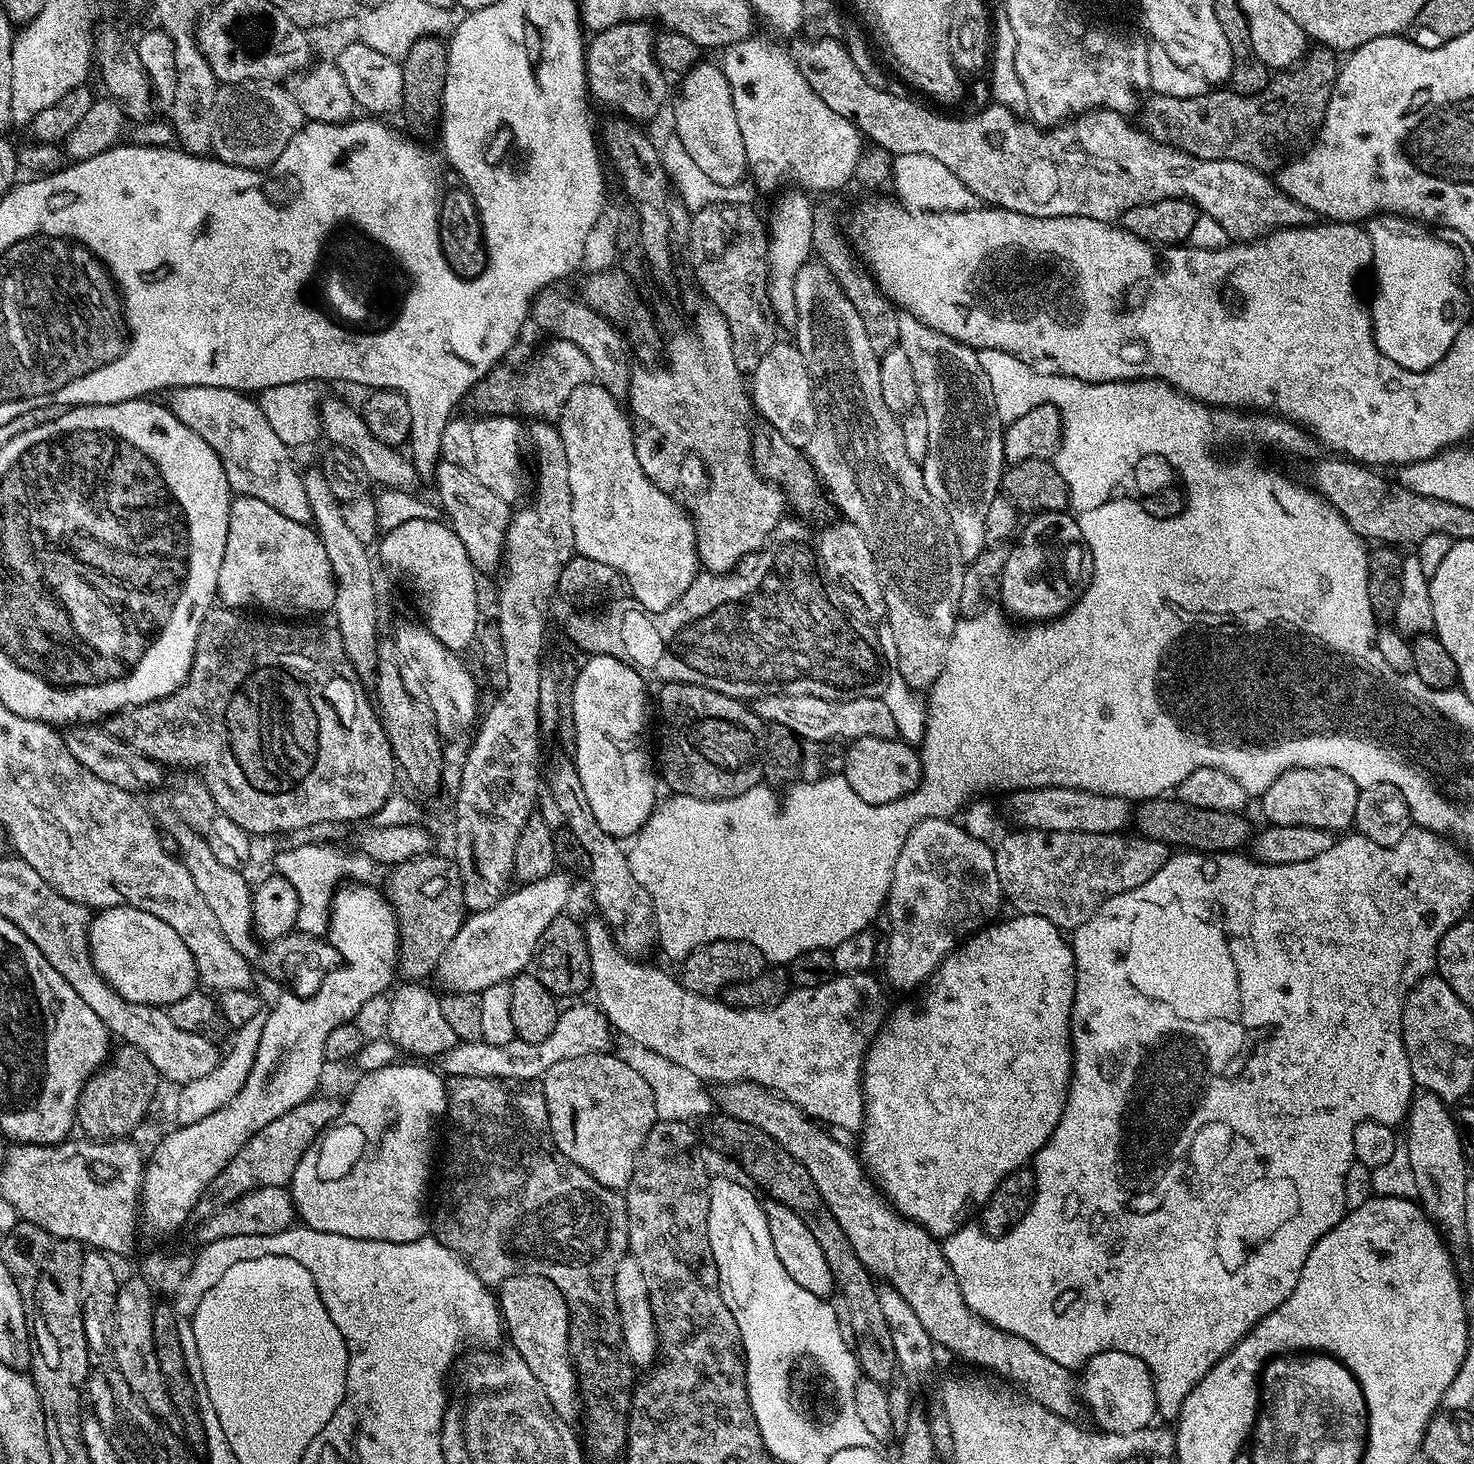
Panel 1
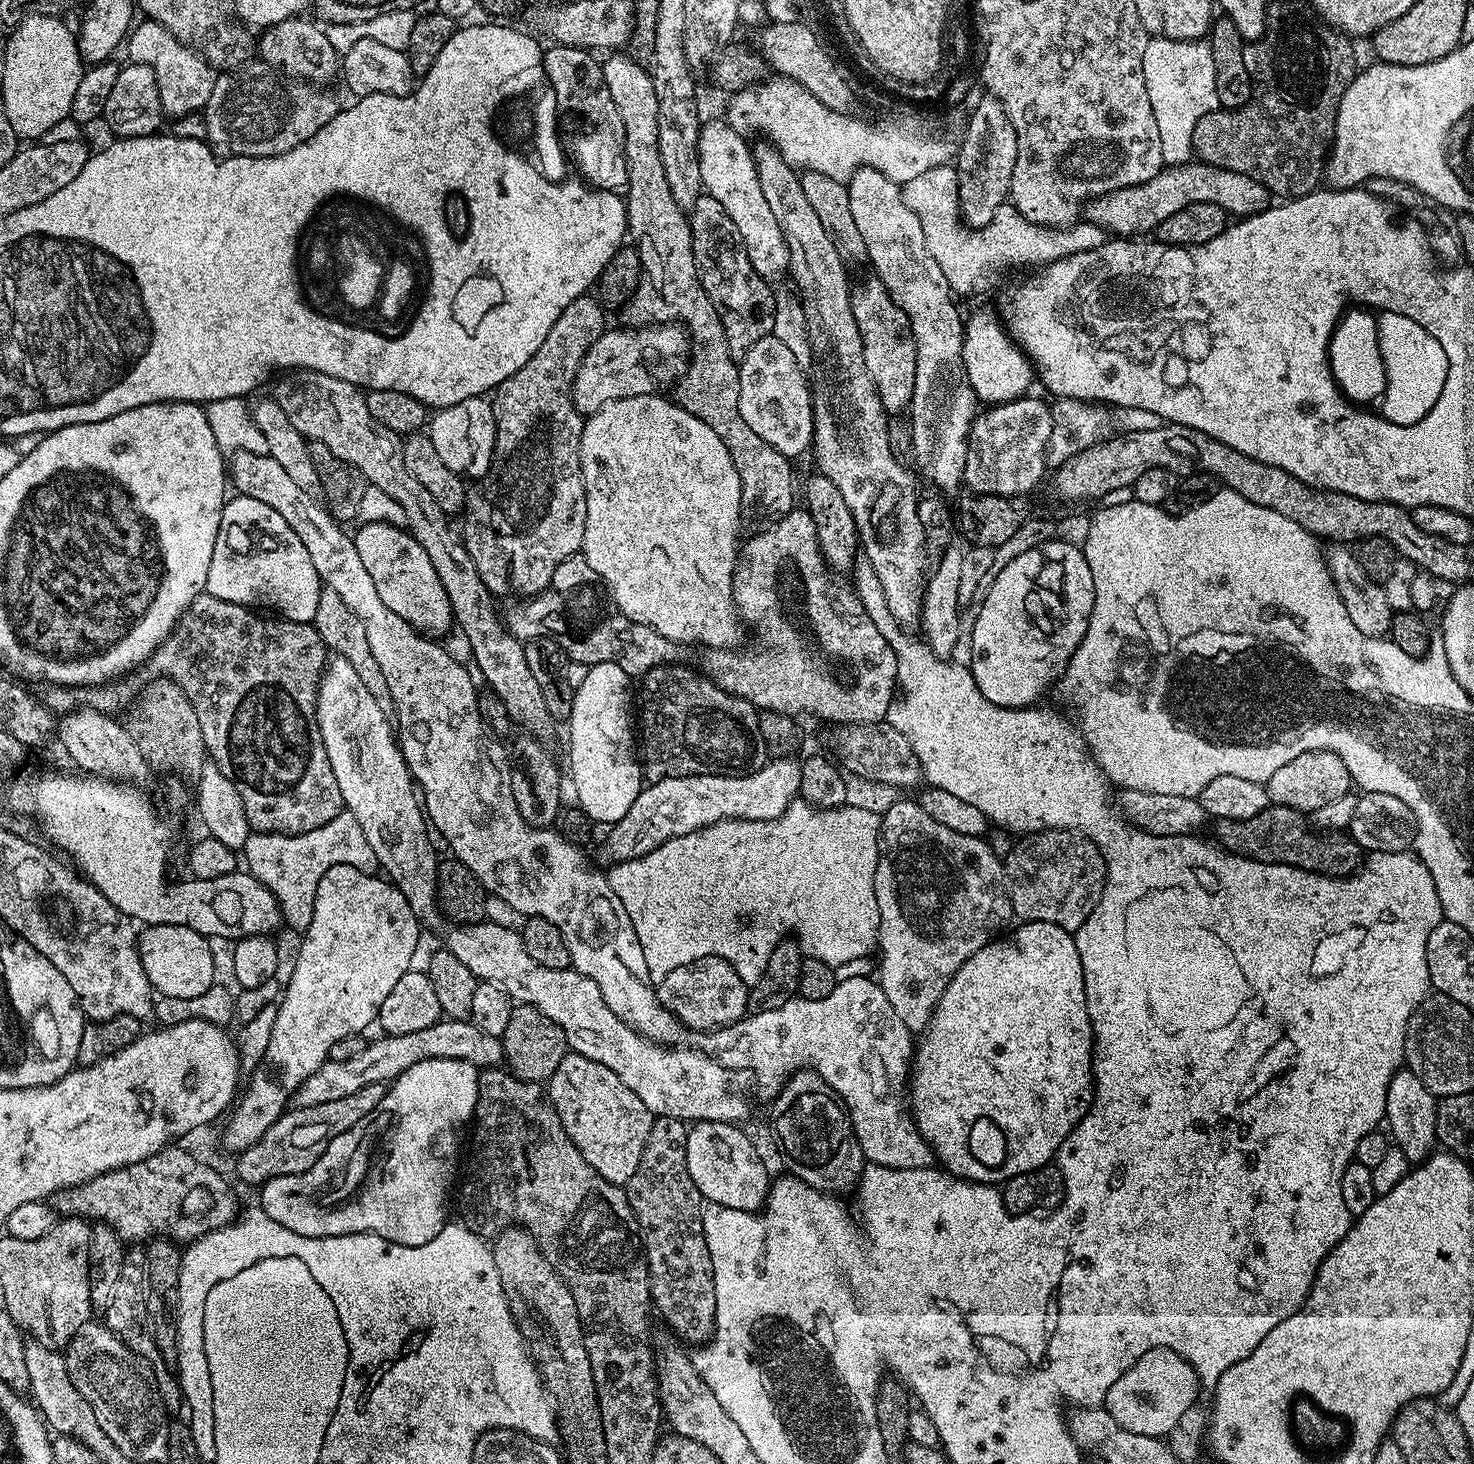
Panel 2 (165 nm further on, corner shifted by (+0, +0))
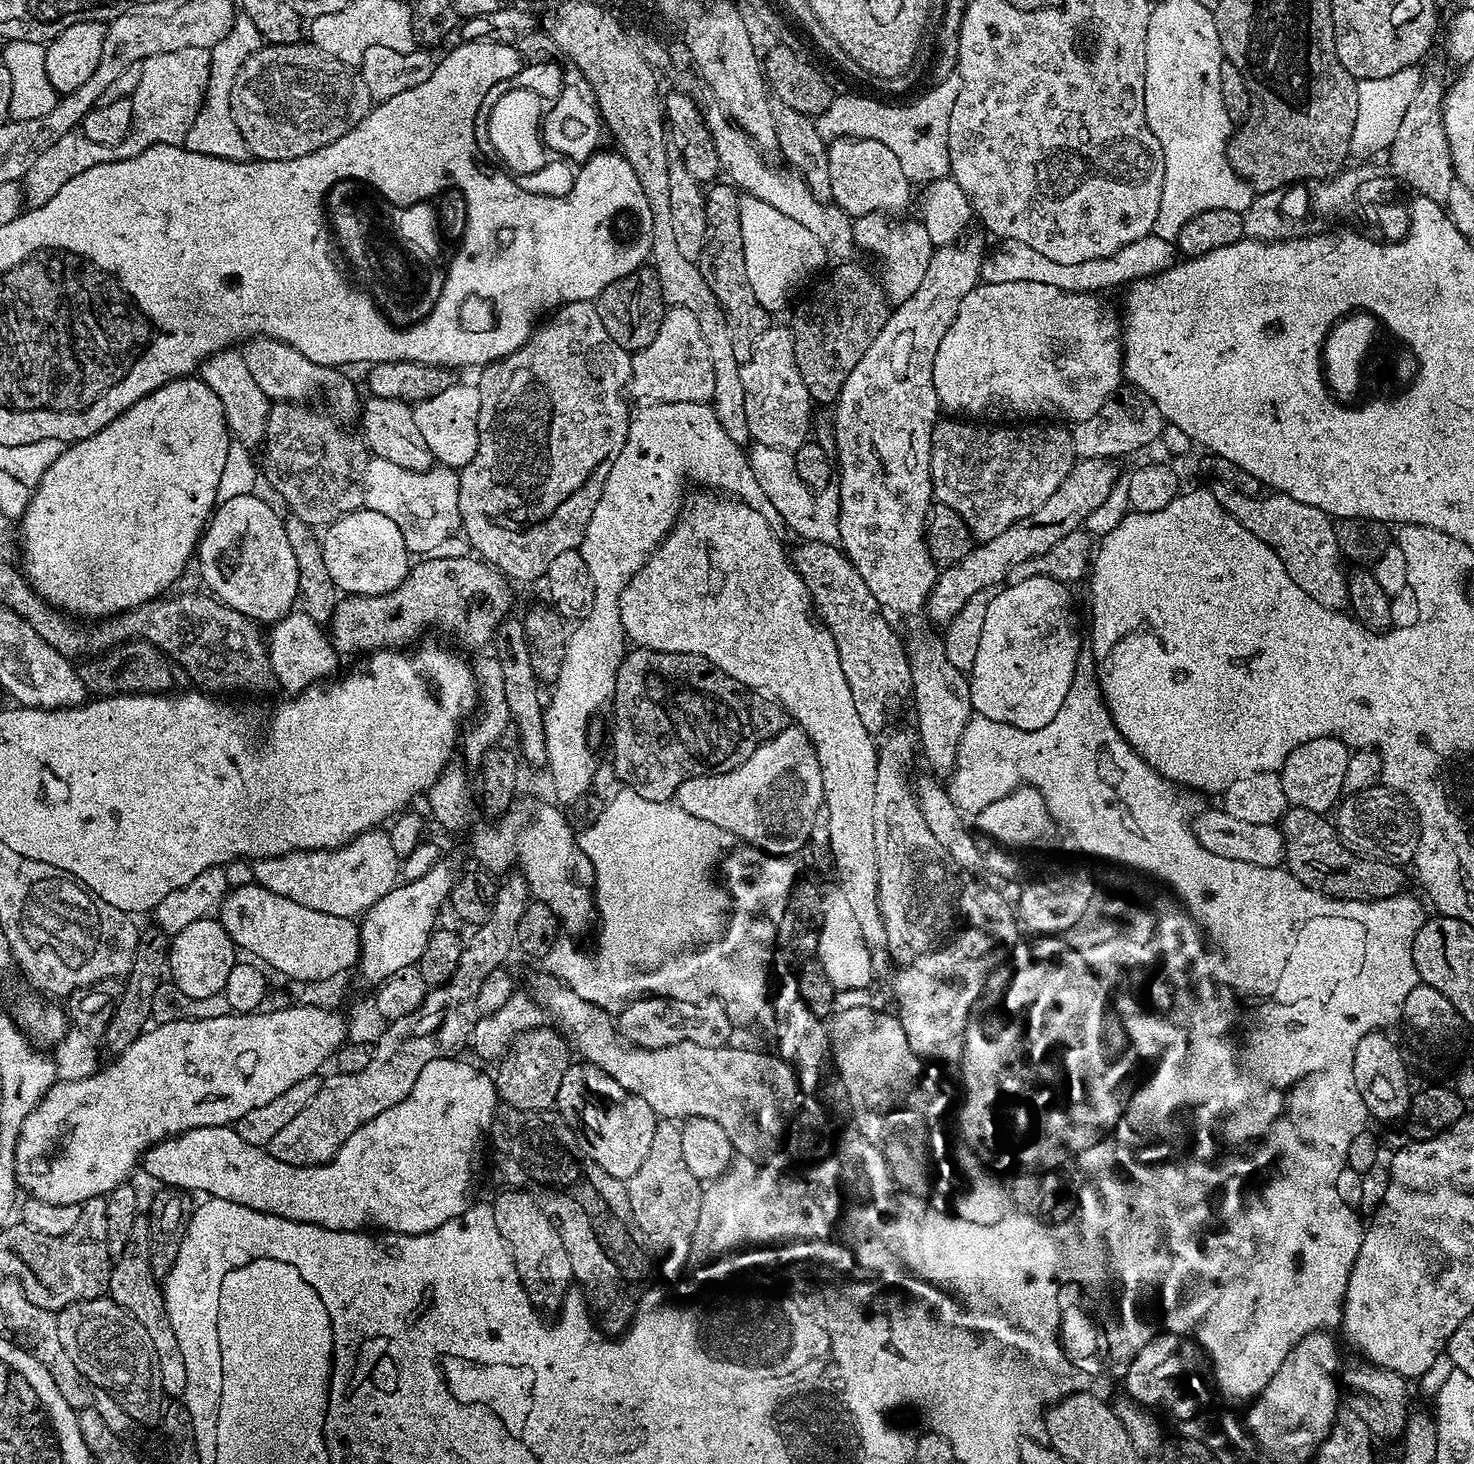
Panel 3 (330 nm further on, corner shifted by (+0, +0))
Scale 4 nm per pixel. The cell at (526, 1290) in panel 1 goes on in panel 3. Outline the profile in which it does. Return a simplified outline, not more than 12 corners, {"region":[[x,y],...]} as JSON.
{"region":[[503,1191],[494,1222],[537,1309],[559,1309],[570,1254],[530,1193]]}

